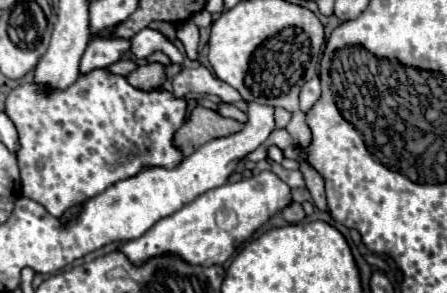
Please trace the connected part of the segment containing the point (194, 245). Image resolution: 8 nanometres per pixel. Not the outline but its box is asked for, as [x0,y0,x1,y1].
[118,170,290,264]

